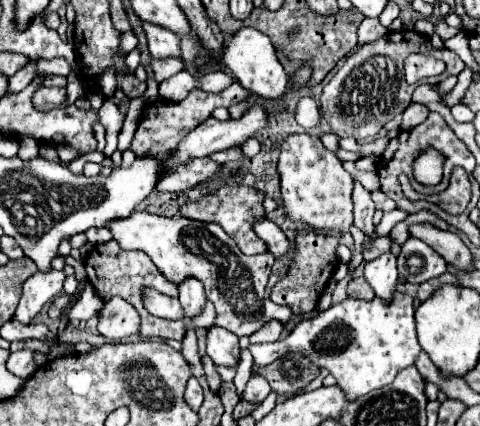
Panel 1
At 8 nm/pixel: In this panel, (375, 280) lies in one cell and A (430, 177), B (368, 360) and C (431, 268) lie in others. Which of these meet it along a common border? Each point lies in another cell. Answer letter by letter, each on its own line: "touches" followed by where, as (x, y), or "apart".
A: apart
B: touches (384, 299)
C: touches (396, 266)

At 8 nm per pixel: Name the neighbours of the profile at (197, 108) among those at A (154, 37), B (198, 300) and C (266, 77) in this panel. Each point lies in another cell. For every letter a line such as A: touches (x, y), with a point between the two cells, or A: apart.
A: apart
B: apart
C: touches (243, 86)

